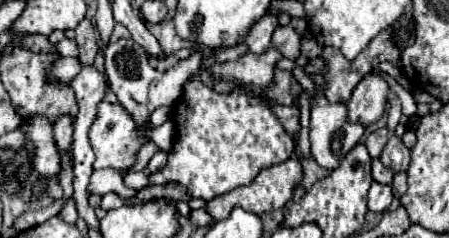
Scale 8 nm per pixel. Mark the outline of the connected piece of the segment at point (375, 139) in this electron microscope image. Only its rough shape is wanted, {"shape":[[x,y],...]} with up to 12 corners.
{"shape":[[386,128],[372,132],[366,138],[372,158],[378,158],[388,142]]}

